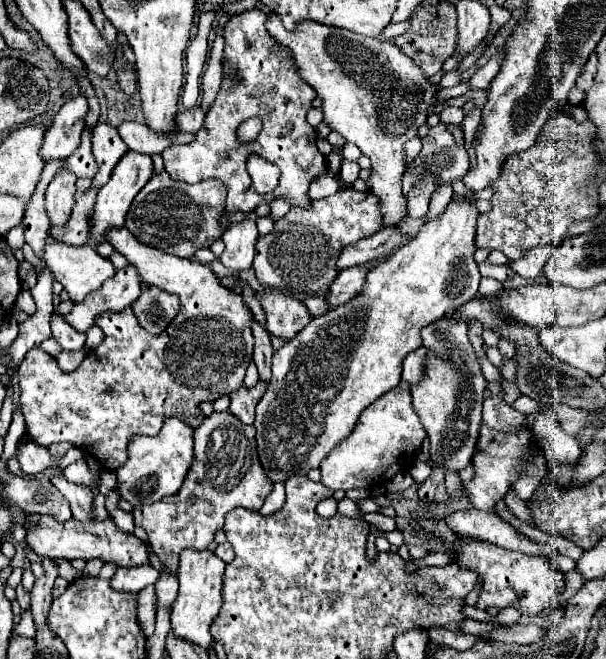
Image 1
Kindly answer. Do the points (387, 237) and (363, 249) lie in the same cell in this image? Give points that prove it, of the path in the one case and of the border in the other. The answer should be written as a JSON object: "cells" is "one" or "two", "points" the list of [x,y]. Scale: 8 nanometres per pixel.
{"cells":"one","points":[[375,242]]}

